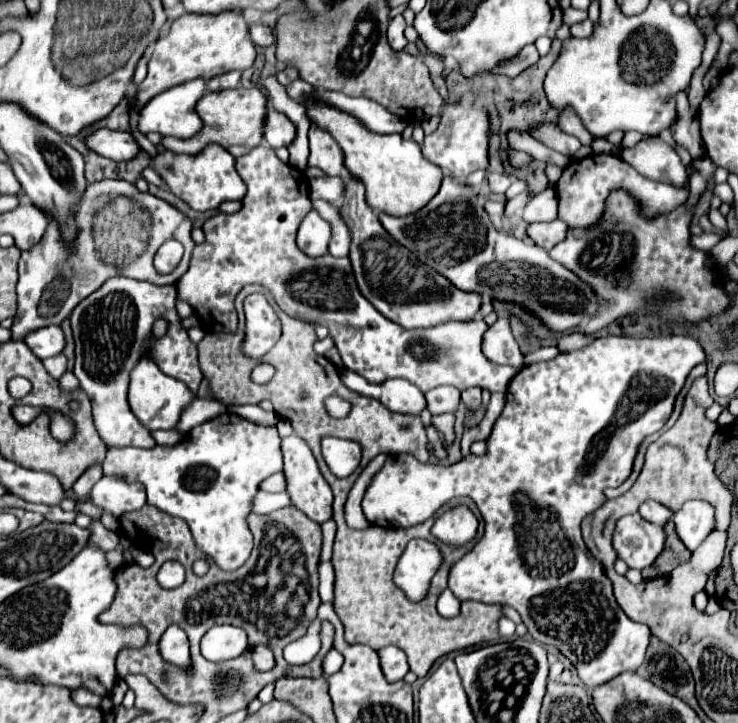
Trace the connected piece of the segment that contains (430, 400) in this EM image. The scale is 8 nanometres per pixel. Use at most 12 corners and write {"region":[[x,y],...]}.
{"region":[[457,387],[425,393],[431,415],[455,413],[461,403]]}

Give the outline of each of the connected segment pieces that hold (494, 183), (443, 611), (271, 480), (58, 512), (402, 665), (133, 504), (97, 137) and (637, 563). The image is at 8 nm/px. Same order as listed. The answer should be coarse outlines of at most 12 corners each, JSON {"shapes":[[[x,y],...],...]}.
{"shapes":[[[491,173],[489,187],[493,193],[505,193],[511,185],[507,175]],[[449,588],[441,593],[436,607],[445,618],[460,613],[460,601]],[[283,473],[267,477],[261,483],[269,493],[285,491]],[[51,509],[51,522],[74,523],[77,512]],[[393,645],[379,651],[387,681],[401,681],[407,657]],[[101,477],[91,501],[115,517],[147,503],[145,487]],[[97,129],[85,147],[113,161],[139,151],[131,133]],[[641,515],[617,521],[613,549],[645,569],[661,553],[663,527]]]}

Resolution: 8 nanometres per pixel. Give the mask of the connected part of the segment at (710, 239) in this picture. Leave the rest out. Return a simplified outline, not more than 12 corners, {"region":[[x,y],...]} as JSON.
{"region":[[715,233],[691,236],[691,244],[708,251],[722,237]]}

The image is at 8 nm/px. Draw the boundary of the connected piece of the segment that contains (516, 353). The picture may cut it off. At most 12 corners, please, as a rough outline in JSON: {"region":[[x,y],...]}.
{"region":[[499,317],[483,337],[493,363],[524,367],[509,319]]}

